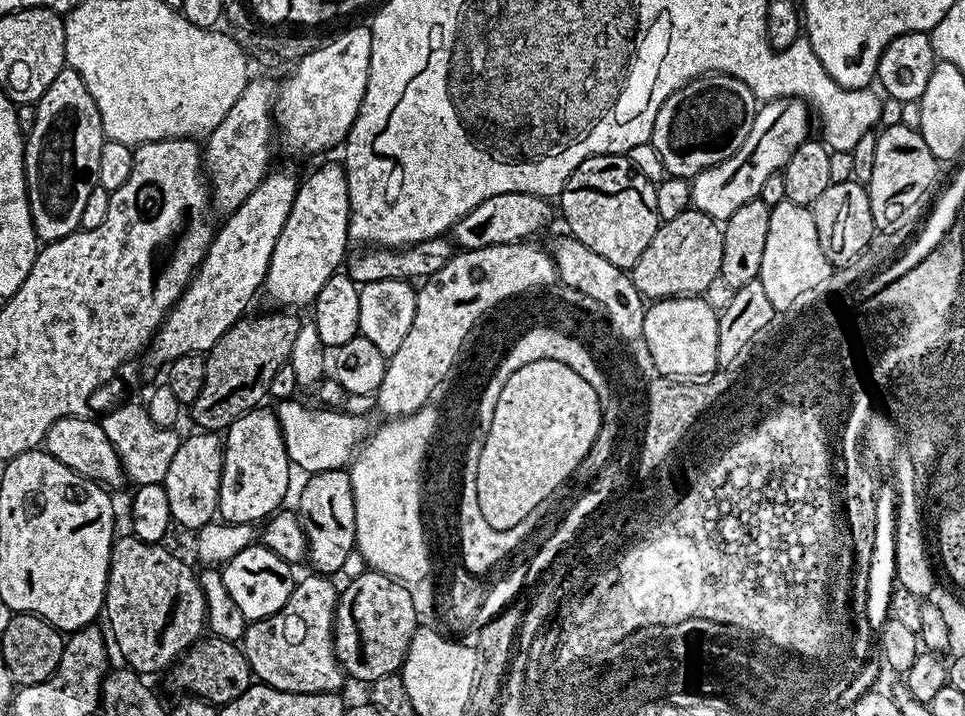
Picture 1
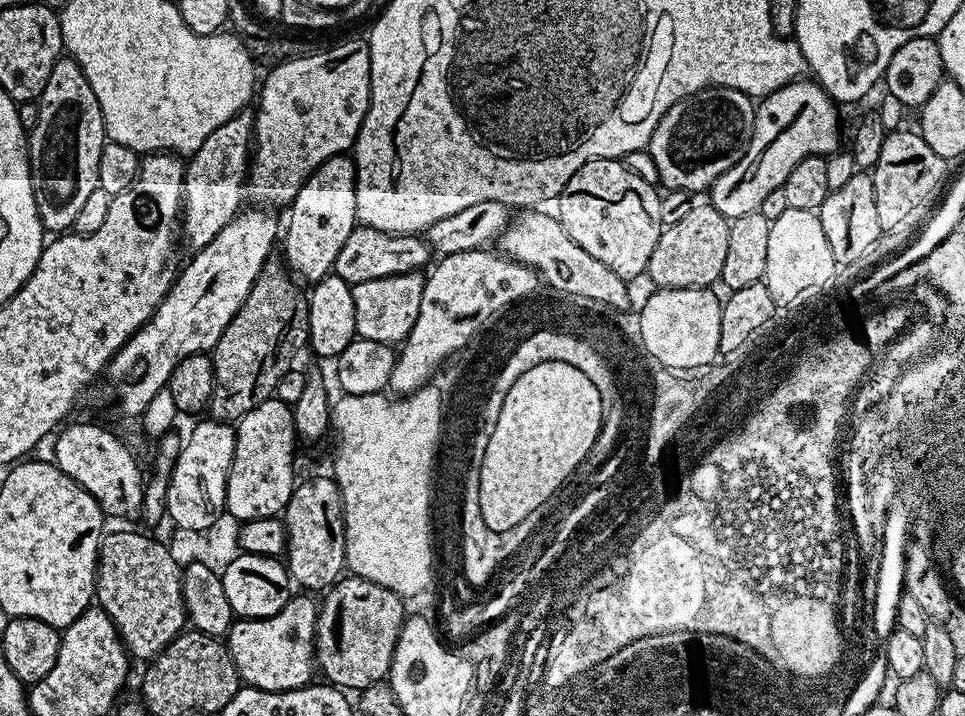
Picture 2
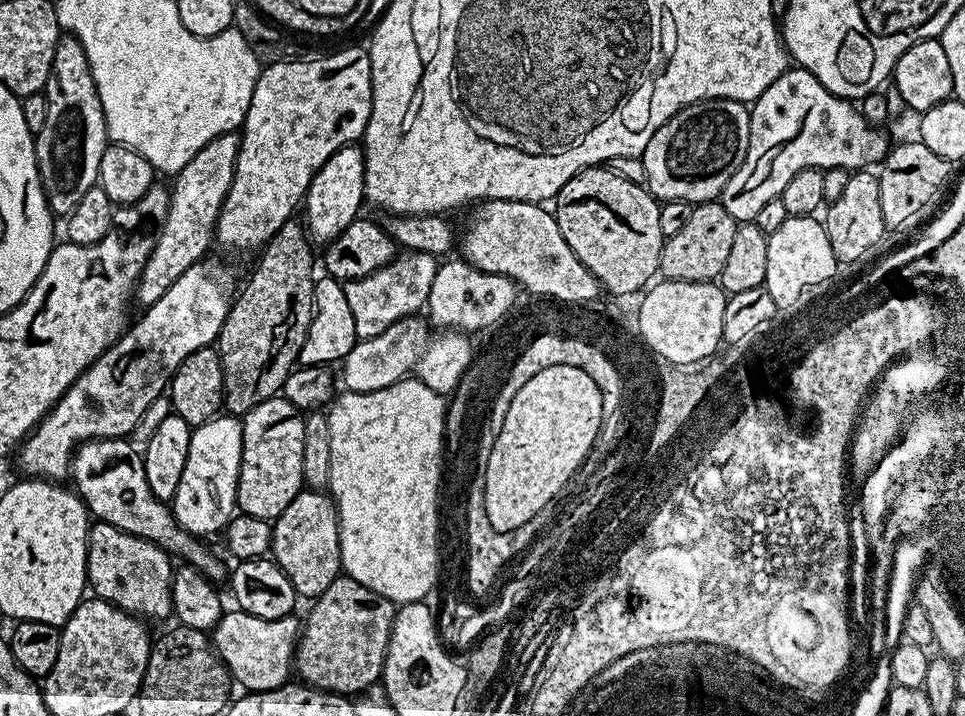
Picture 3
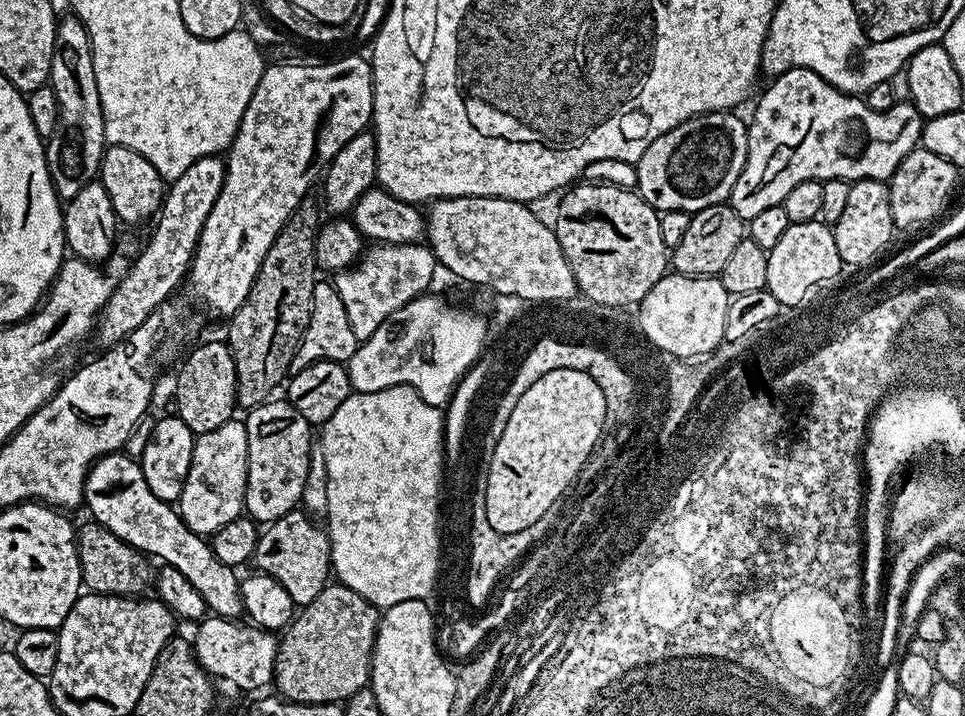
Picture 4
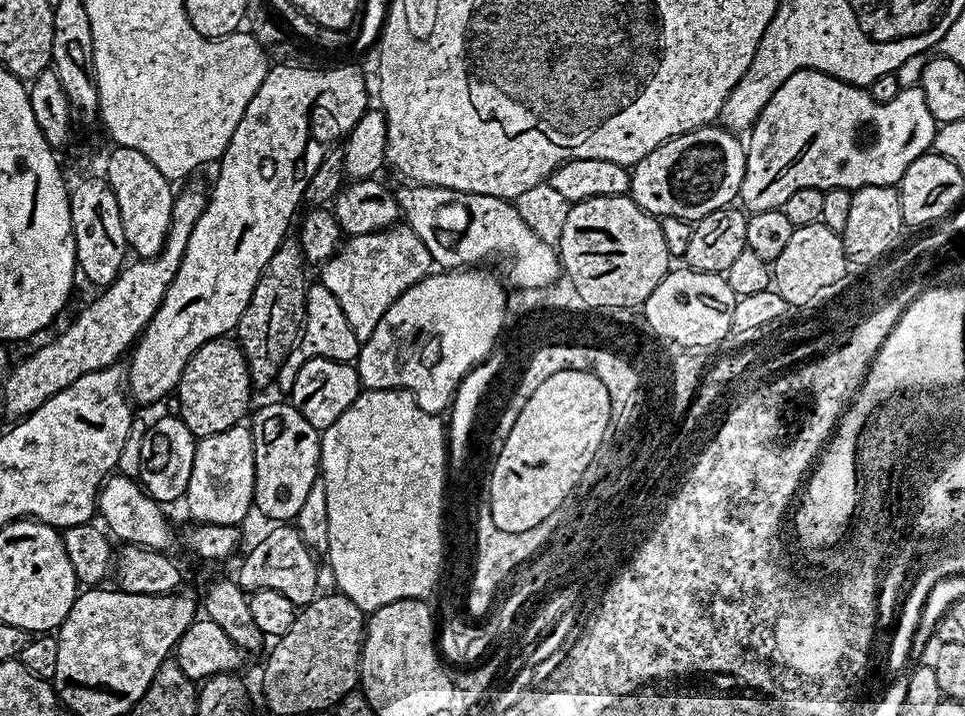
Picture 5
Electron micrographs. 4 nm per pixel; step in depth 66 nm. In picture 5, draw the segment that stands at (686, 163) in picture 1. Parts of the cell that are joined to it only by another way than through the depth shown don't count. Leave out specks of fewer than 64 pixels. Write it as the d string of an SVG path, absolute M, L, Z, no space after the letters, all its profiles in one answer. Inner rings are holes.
M720 126L695 128L662 142L635 164L630 172L630 195L639 208L652 216L695 222L706 218L706 214L714 214L714 210L729 207L739 197L747 157L745 141L737 133L729 132Z

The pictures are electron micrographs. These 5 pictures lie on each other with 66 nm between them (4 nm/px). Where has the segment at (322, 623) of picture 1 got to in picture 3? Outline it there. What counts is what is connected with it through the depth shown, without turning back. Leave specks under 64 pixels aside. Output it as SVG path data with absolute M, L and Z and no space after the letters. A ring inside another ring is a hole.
M239 610L225 611L216 627L210 633L210 644L220 661L228 668L228 674L237 685L249 693L274 691L283 688L289 683L294 672L294 657L296 655L296 642L300 639L301 621L295 615L283 616L277 620L258 618L254 614L246 614Z

